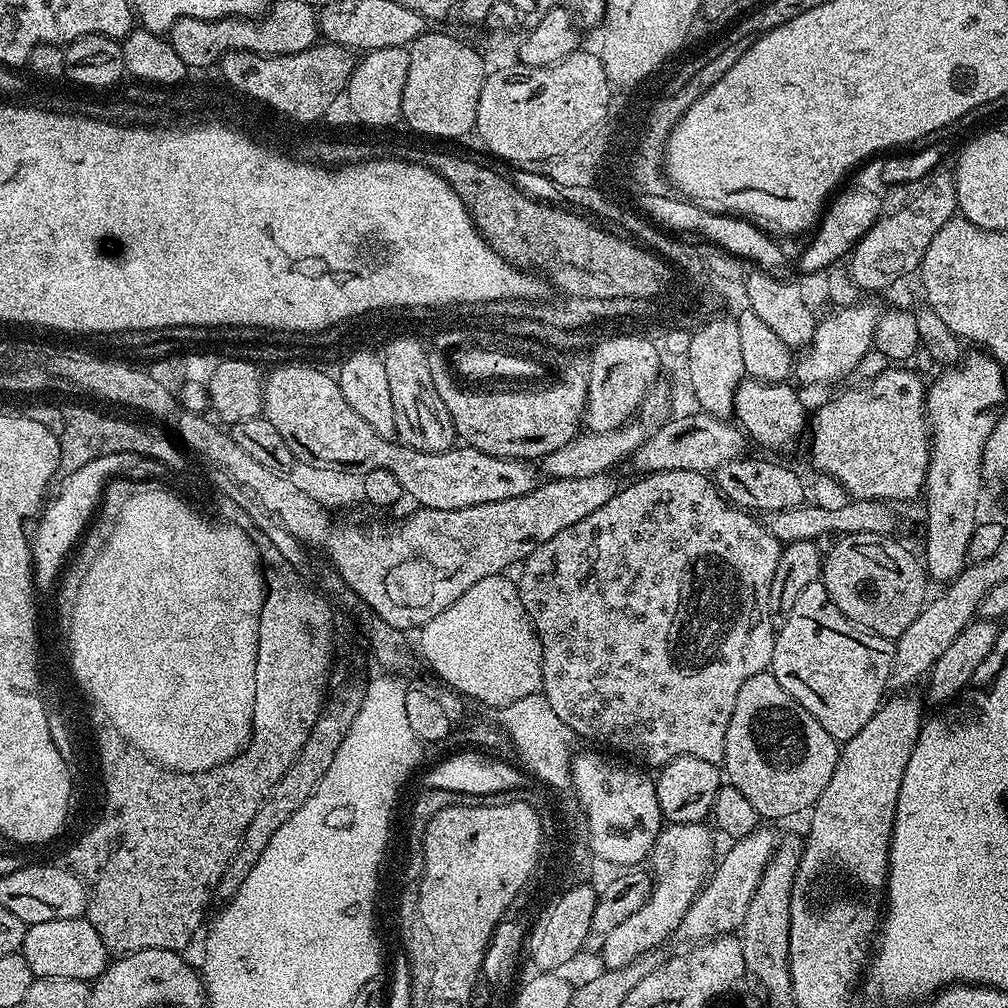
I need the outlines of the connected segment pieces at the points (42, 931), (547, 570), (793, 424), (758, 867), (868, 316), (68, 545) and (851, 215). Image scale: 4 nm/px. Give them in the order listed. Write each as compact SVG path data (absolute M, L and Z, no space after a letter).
M58 918L50 922L29 924L24 929L22 949L33 977L74 978L91 982L103 974L110 963L110 953L87 918Z
M666 470L649 472L636 479L640 480L625 488L623 485L606 506L598 506L598 510L594 510L594 514L586 514L582 522L574 522L574 526L558 530L550 542L542 542L542 546L538 546L534 554L527 556L519 565L520 601L542 646L542 694L546 702L550 702L550 710L562 718L564 725L577 737L593 740L596 743L593 745L613 748L608 749L613 753L625 752L633 756L628 757L633 761L645 760L655 766L669 764L679 756L702 758L702 762L720 766L724 763L730 714L734 714L734 702L738 702L742 682L746 682L746 678L754 678L754 674L769 671L772 666L776 632L770 622L768 599L782 545L761 521L760 524L756 521L759 519L751 511L737 508L725 500L720 489L705 473Z
M745 378L736 385L732 393L732 410L734 420L737 425L749 437L752 436L764 448L788 448L800 435L806 432L806 412L804 416L804 404L800 401L800 396L791 388L791 383L767 384L761 380Z
M758 826L750 834L727 845L728 853L721 860L719 857L704 887L694 898L690 910L686 910L678 936L684 940L692 940L688 942L703 942L717 936L727 936L739 929L746 918L746 906L750 906L750 898L754 898L754 890L758 890L758 882L770 858L776 853L778 835L772 828L775 827Z
M857 302L845 308L836 308L825 320L821 319L817 323L812 340L795 357L795 378L804 384L832 384L859 369L862 358L872 348L874 326L881 314L879 307L864 303Z
M123 452L122 454L103 455L96 458L93 462L86 462L85 466L76 470L74 474L65 476L63 486L58 496L43 507L41 514L37 517L36 527L31 533L34 536L34 560L36 560L36 576L33 578L33 587L42 592L51 590L65 560L66 554L75 549L85 529L80 526L80 512L89 510L95 513L99 505L102 493L111 479L125 476L127 479L137 481L157 480L168 474L167 465L159 460L151 460L146 456L136 455L133 452Z
M940 142L918 150L908 156L878 156L862 164L852 175L852 182L833 197L827 210L821 217L818 232L808 248L808 268L826 270L847 257L857 242L869 232L883 213L882 192L886 186L886 178L897 178L900 182L920 182L931 175L941 164L940 160L949 152L949 146Z

